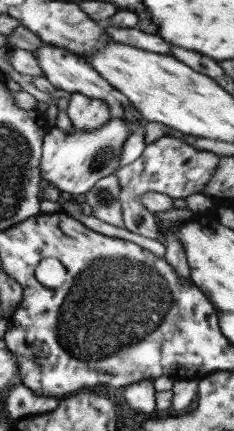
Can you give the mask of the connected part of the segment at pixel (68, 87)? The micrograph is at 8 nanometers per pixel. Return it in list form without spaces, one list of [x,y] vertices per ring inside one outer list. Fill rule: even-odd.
[[[49,43],[41,45],[35,54],[46,77],[48,77],[57,88],[70,93],[83,93],[89,97],[93,97],[93,99],[105,101],[105,103],[109,105],[109,112],[112,113],[112,117],[119,117],[119,119],[127,121],[128,124],[134,127],[144,120],[143,116],[141,116],[141,112],[133,106],[132,101],[130,101],[124,93],[113,88],[113,85],[109,84],[109,82],[105,80],[105,77],[101,76],[99,72],[96,72],[96,70],[93,69],[93,64],[90,64],[86,57],[72,52],[69,49]]]

